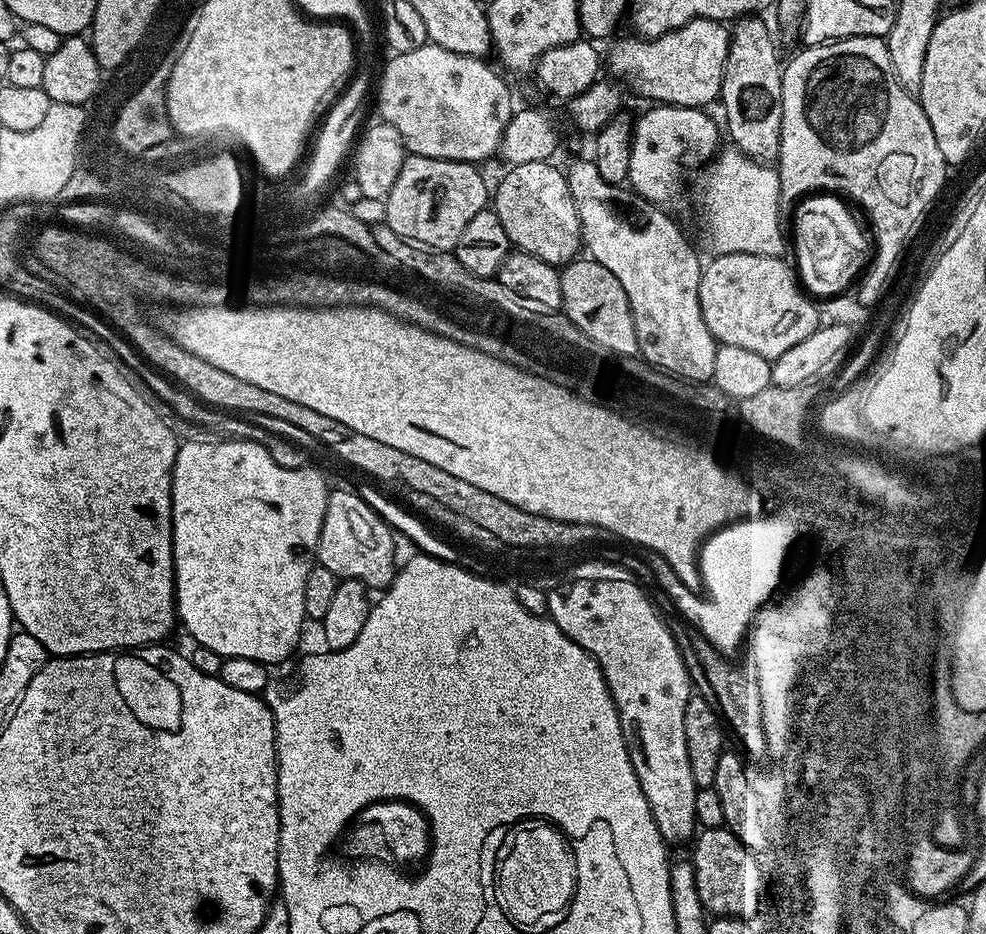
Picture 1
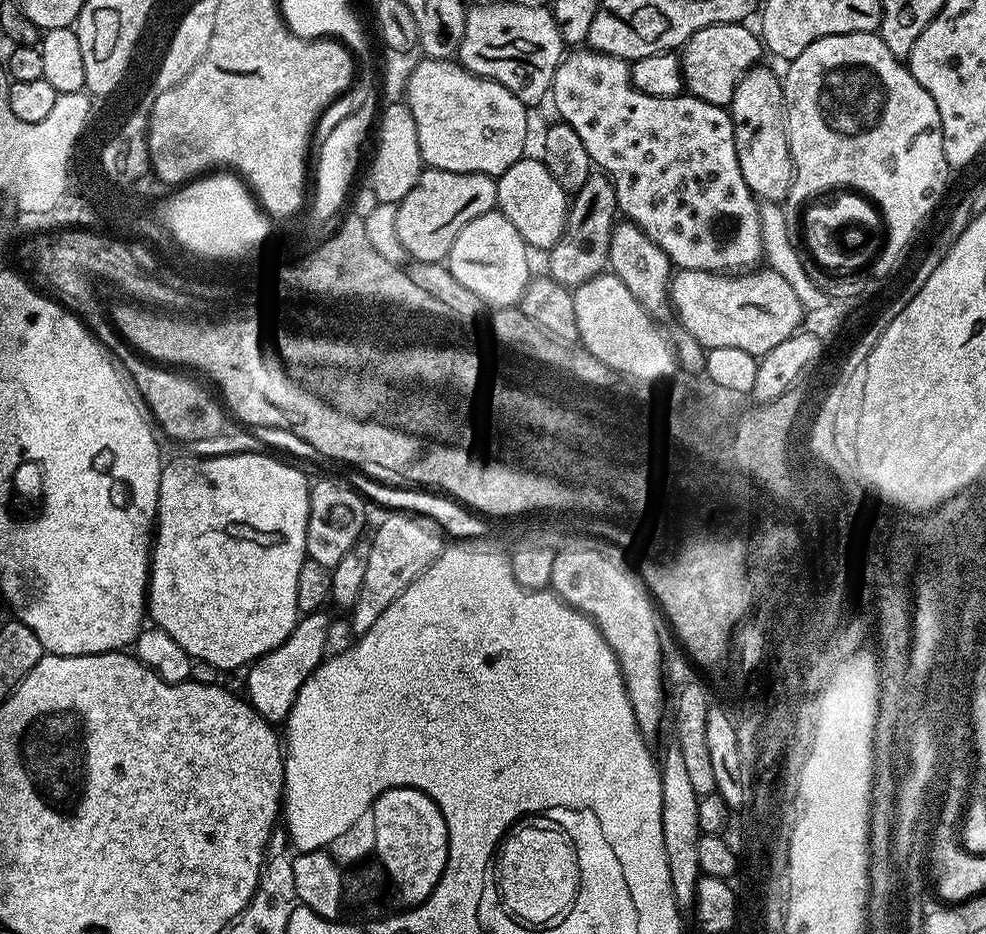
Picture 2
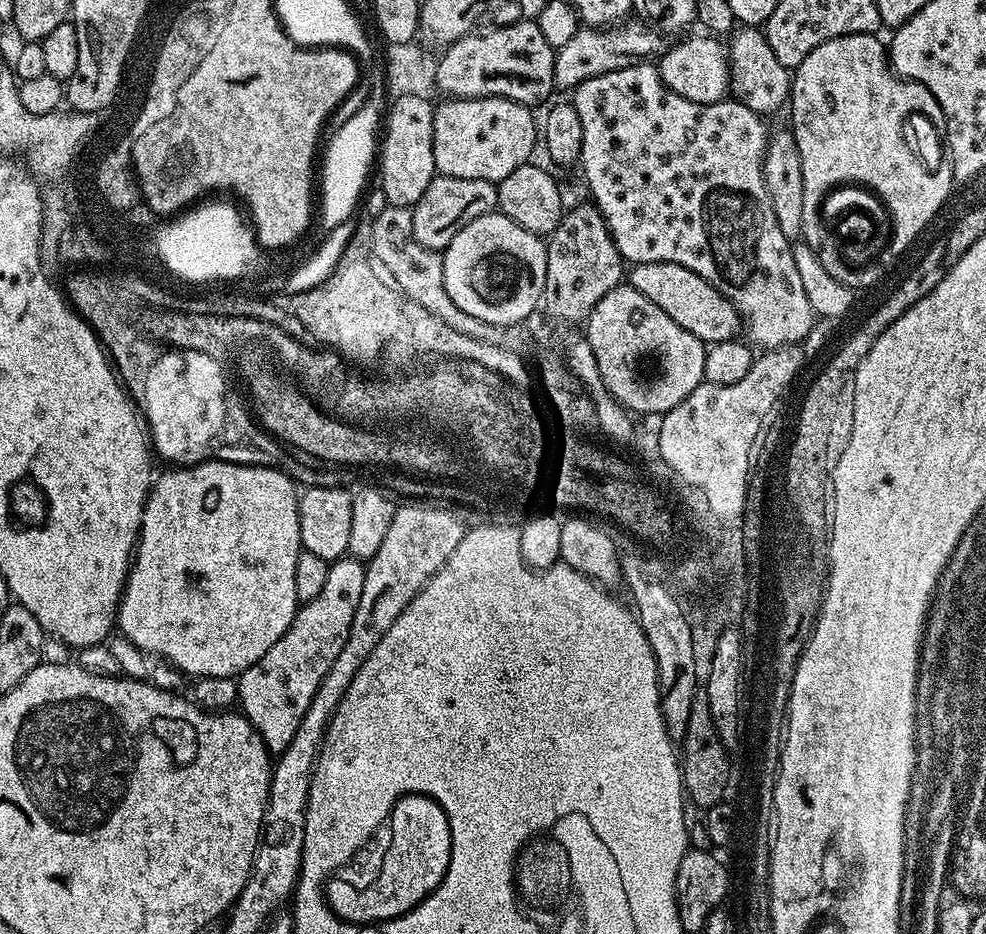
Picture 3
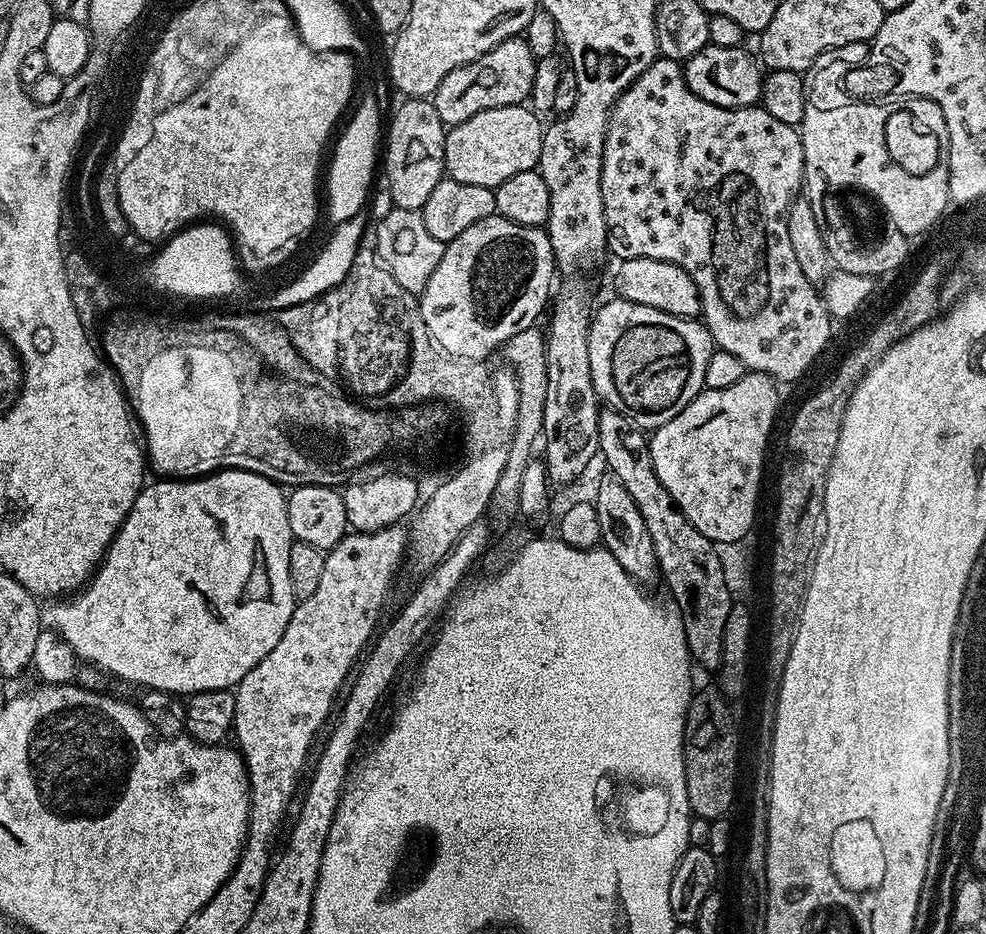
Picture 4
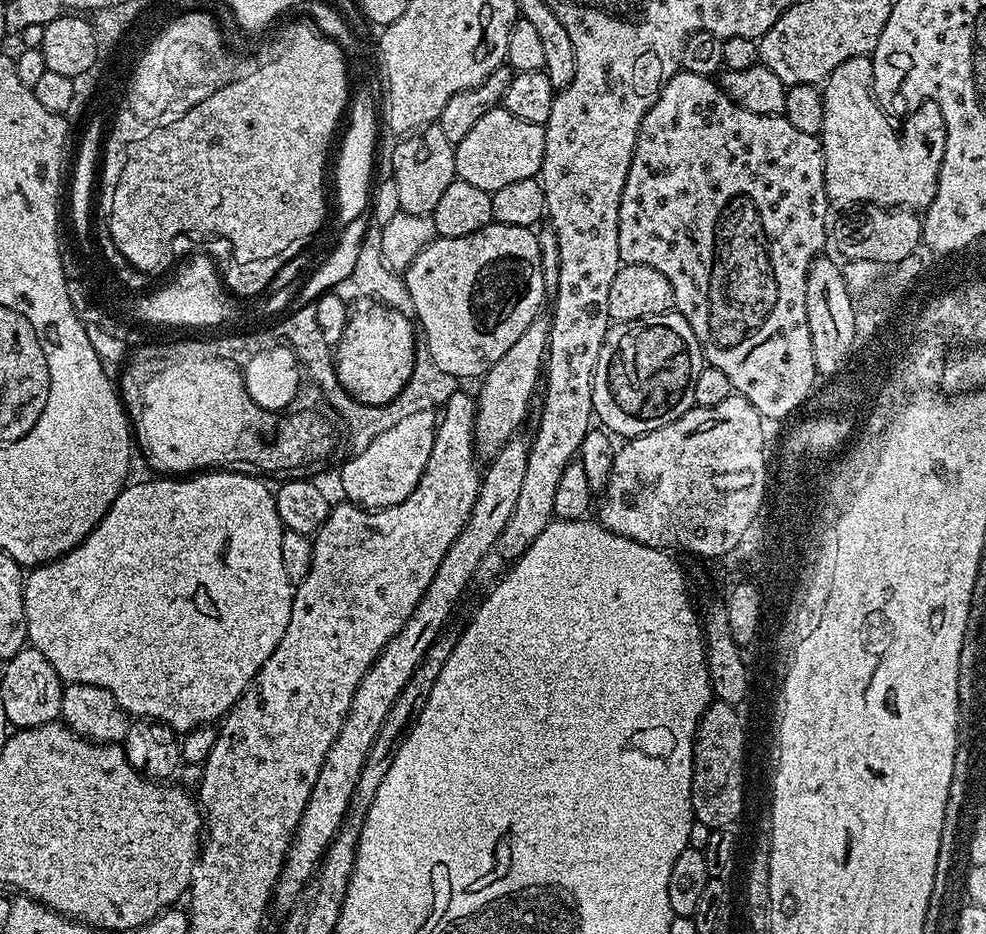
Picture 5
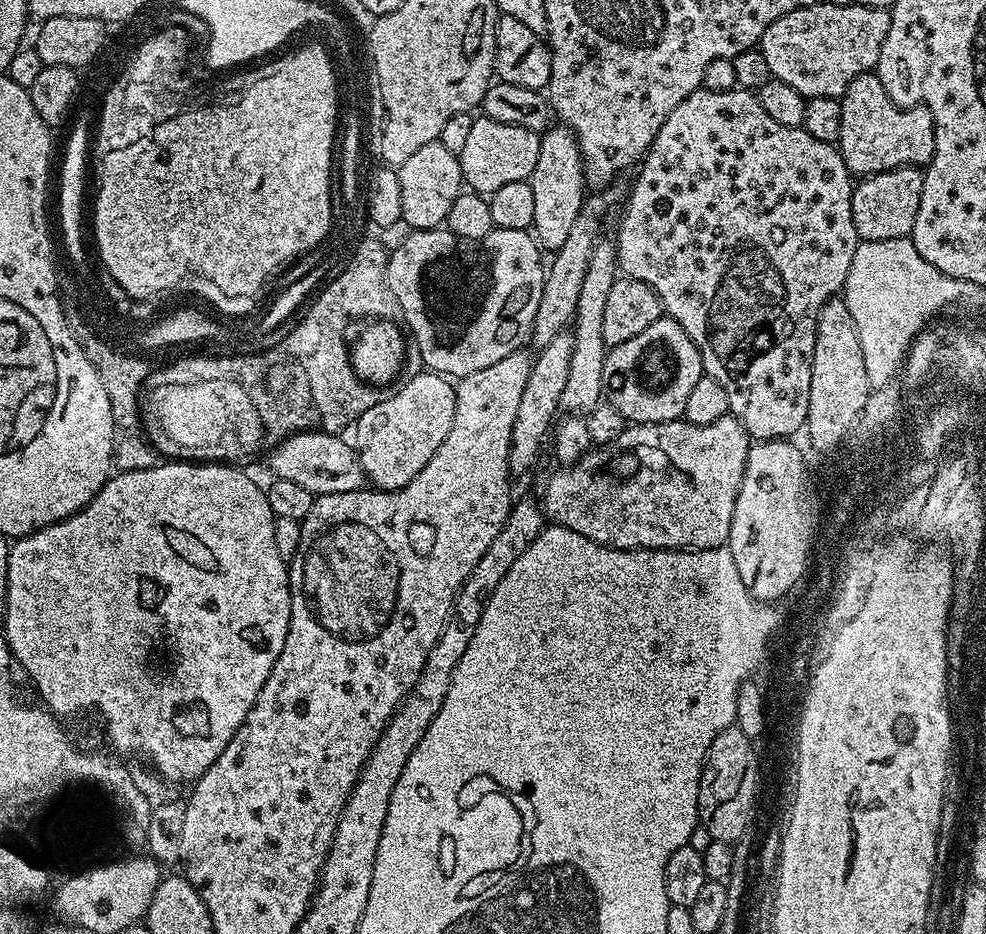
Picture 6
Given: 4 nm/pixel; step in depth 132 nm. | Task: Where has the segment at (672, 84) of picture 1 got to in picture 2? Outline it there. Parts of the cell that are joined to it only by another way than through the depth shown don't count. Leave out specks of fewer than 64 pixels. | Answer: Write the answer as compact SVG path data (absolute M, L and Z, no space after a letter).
M747 23L706 26L706 30L698 30L687 40L682 49L682 71L684 74L684 87L691 95L711 104L731 105L738 82L749 70L761 63L762 41L759 35L753 29L751 32L748 27Z

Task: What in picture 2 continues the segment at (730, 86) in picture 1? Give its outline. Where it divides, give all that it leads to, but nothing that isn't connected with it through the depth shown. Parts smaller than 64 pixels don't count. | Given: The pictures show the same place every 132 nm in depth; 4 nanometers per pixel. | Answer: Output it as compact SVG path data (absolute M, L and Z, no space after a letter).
M765 66L752 68L738 82L730 105L734 126L734 146L738 150L738 170L746 178L746 186L757 201L780 204L790 194L792 185L792 155L788 141L788 115L784 113L784 85L779 75L775 76Z

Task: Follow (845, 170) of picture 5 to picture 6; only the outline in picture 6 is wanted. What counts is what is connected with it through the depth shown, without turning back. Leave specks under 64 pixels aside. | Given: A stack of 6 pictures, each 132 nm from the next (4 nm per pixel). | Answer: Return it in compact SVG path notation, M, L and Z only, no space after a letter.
M875 71L863 72L846 86L844 95L839 97L842 112L842 126L838 130L838 147L853 177L873 176L876 172L885 172L891 168L909 166L927 166L932 163L934 154L934 118L930 110L923 106L898 108L888 99L882 82Z

